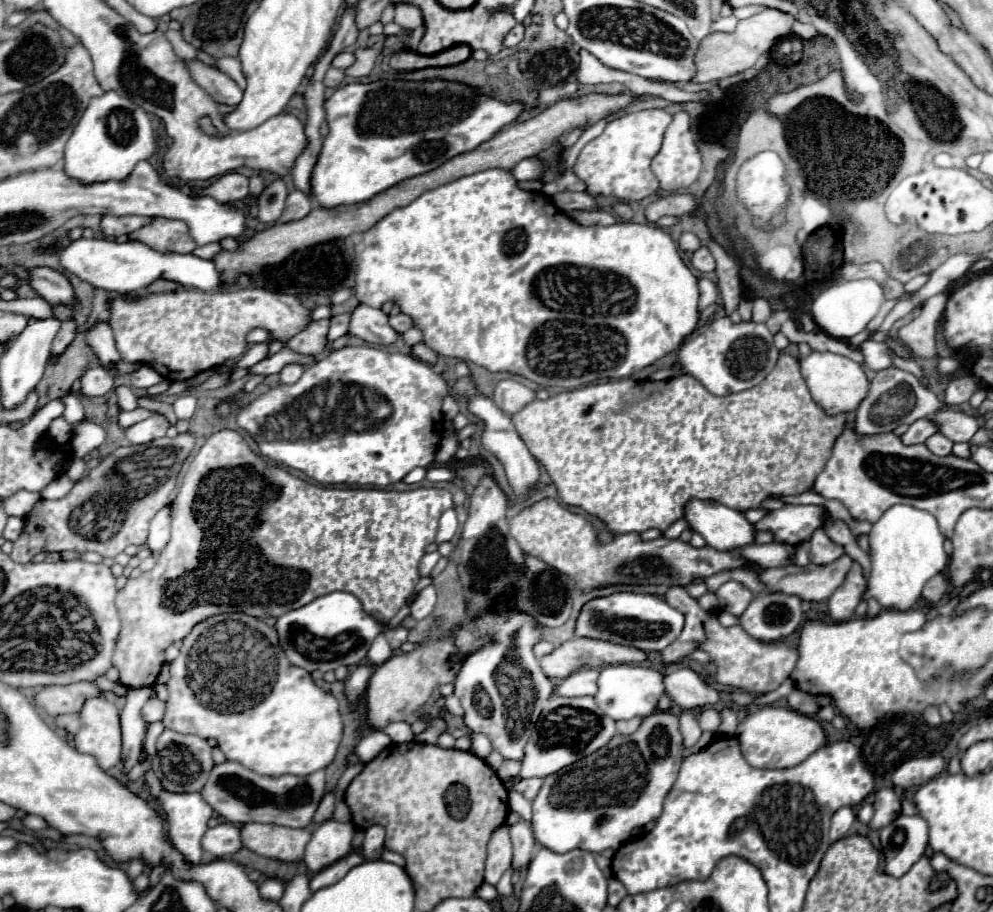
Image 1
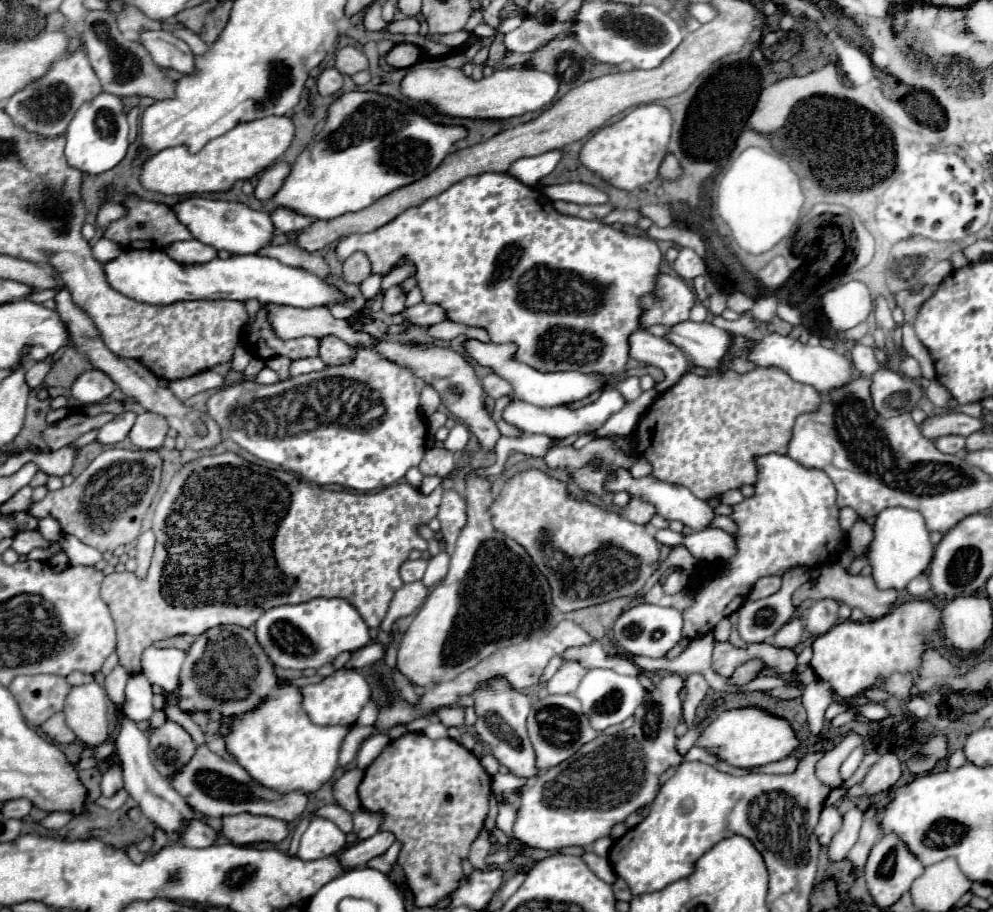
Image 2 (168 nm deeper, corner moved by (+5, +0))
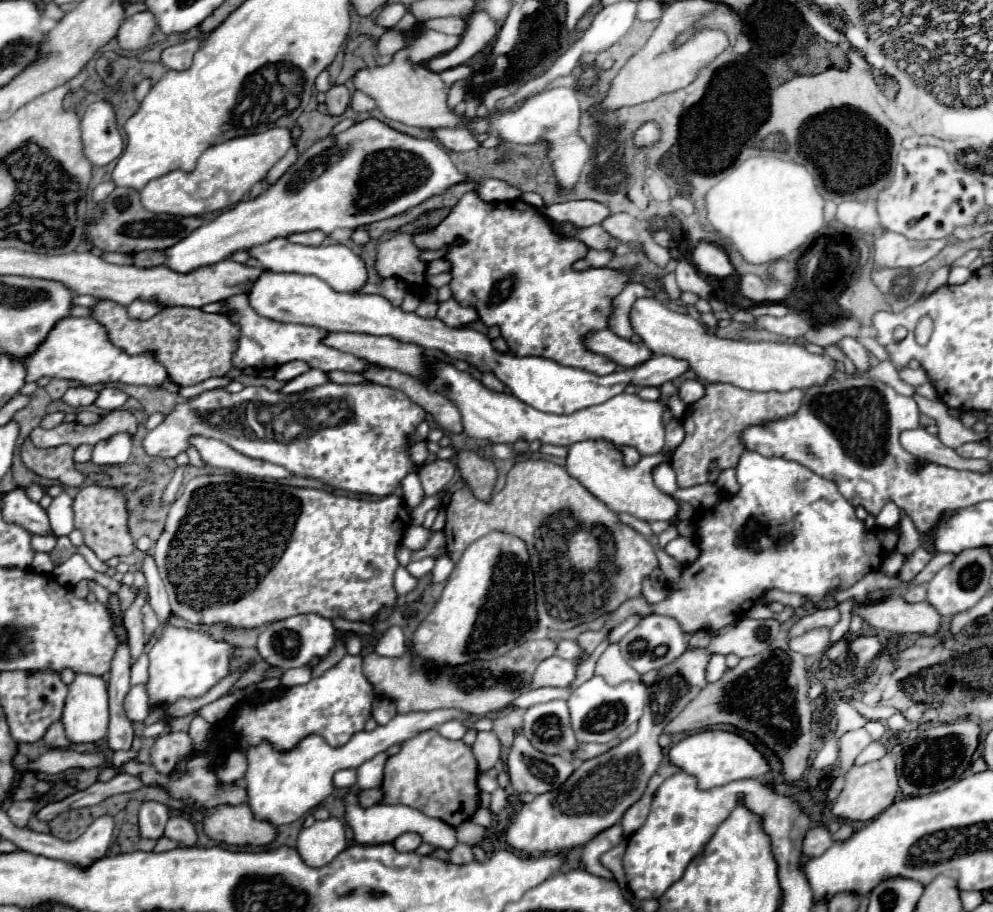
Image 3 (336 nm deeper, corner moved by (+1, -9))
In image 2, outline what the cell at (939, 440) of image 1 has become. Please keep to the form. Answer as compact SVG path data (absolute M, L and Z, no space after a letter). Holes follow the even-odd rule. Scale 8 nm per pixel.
M946 435L934 441L936 449L942 453L962 453L964 451L964 437L960 435Z

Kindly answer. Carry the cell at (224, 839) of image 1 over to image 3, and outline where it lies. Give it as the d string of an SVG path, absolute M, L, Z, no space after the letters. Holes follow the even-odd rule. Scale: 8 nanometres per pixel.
M170 816L168 824L166 824L166 838L178 840L184 846L194 846L196 844L196 830L188 818Z

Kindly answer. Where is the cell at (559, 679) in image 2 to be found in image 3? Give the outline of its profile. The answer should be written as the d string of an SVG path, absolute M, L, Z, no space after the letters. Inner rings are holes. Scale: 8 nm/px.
M550 656L548 660L542 660L538 668L532 674L530 690L542 688L542 686L568 686L576 676L576 664L558 656Z

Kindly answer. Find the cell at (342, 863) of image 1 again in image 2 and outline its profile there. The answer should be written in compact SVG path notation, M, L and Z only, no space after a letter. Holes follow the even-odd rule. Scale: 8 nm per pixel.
M376 833L374 837L360 841L348 849L344 849L344 853L338 857L342 869L356 869L356 867L364 867L372 857L382 855L390 845L394 843L394 835L392 833Z

